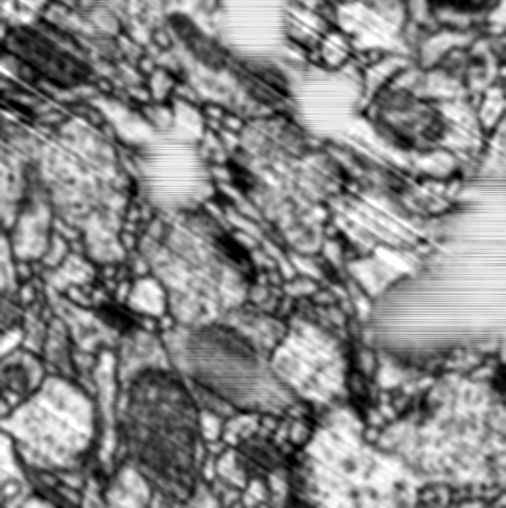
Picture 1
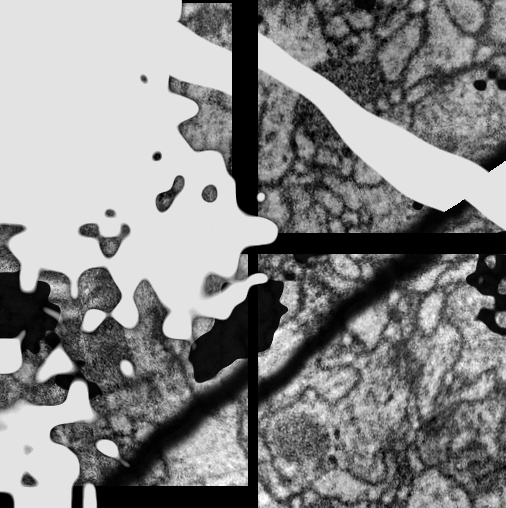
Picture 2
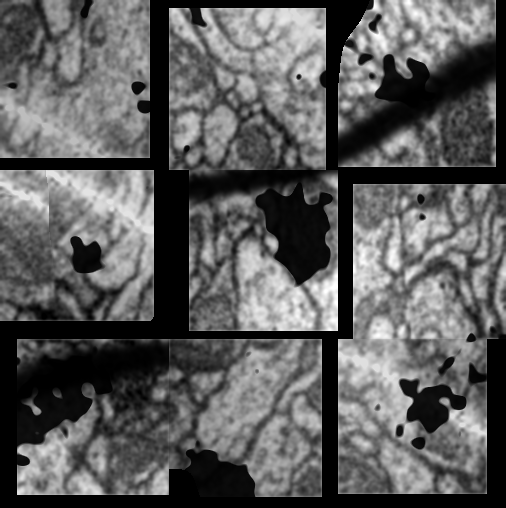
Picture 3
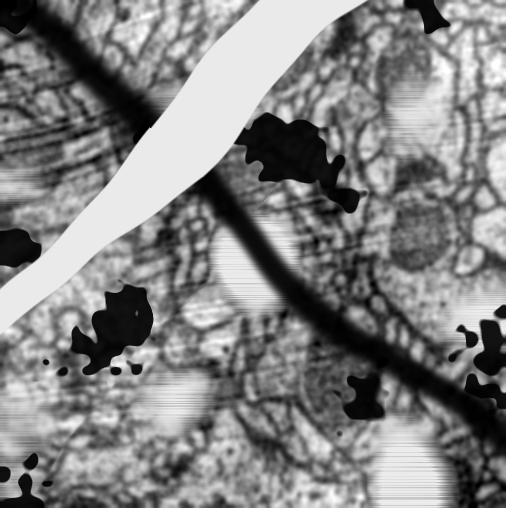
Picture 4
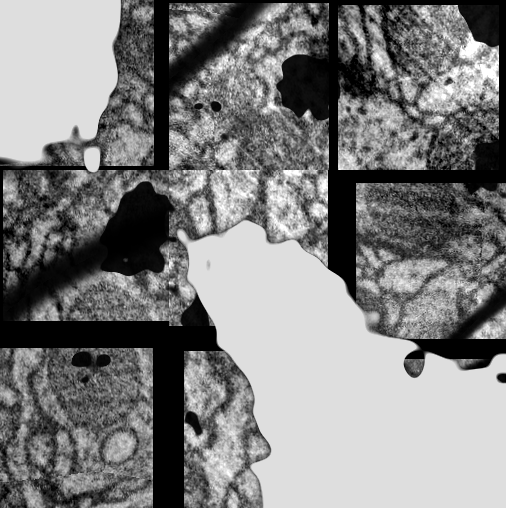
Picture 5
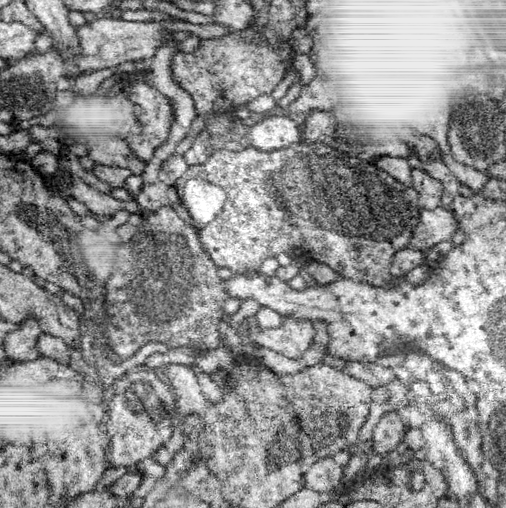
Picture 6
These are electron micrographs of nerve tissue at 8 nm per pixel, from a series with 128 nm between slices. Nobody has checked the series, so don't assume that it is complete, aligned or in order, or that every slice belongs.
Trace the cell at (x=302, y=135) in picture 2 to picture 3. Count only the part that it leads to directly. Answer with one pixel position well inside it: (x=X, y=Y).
(x=183, y=26)

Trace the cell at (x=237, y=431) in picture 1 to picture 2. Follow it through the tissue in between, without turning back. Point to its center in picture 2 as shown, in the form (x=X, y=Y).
(x=304, y=441)

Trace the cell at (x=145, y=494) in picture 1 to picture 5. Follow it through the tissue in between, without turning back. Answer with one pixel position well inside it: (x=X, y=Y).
(x=204, y=390)

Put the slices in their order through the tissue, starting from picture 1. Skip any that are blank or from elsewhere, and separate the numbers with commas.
1, 6, 4, 5, 3, 2

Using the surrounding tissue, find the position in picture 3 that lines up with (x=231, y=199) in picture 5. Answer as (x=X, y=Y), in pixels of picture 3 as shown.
(x=232, y=403)

